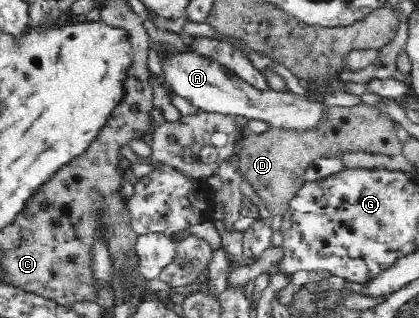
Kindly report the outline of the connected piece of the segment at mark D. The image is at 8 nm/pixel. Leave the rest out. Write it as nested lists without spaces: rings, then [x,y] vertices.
[[[355,105],[331,107],[328,119],[316,132],[269,129],[261,135],[247,132],[240,138],[237,170],[261,198],[273,215],[284,214],[291,200],[306,185],[306,170],[315,159],[339,157],[353,153],[395,156],[402,154],[403,144],[397,137],[392,119],[379,107]]]

